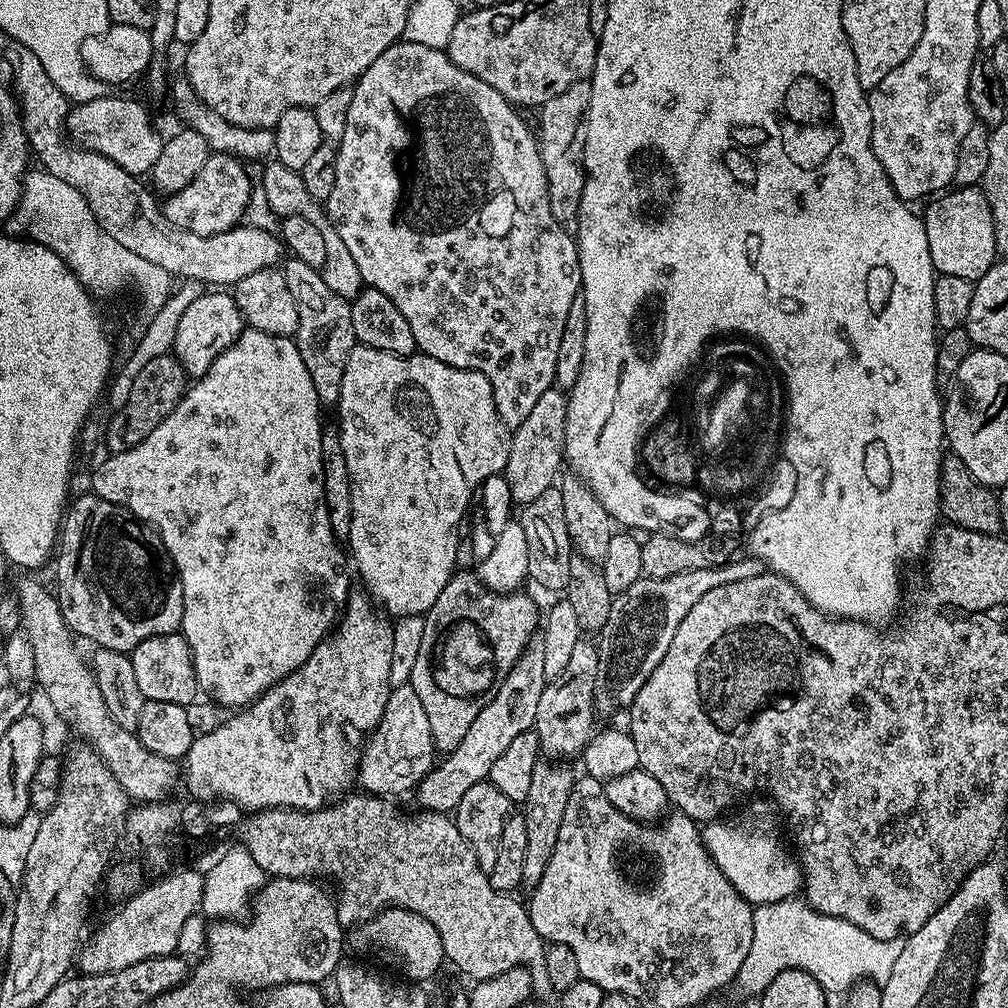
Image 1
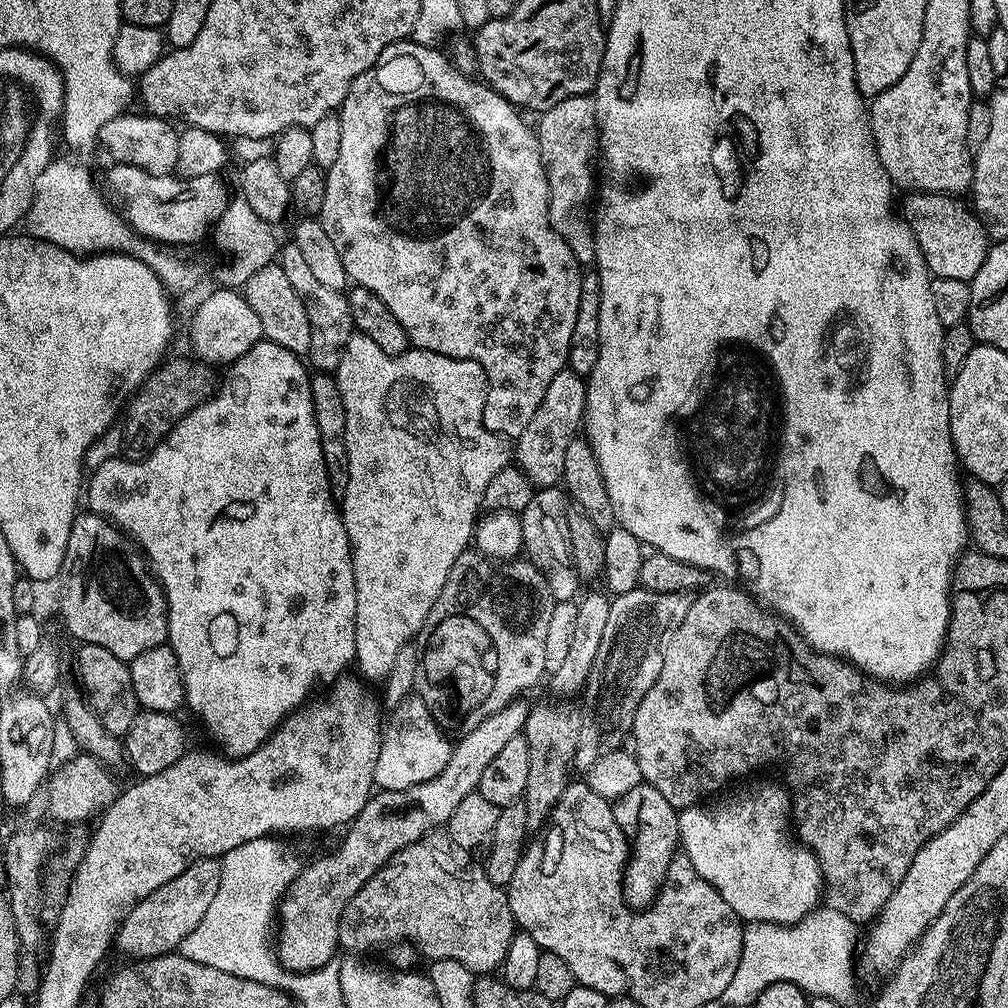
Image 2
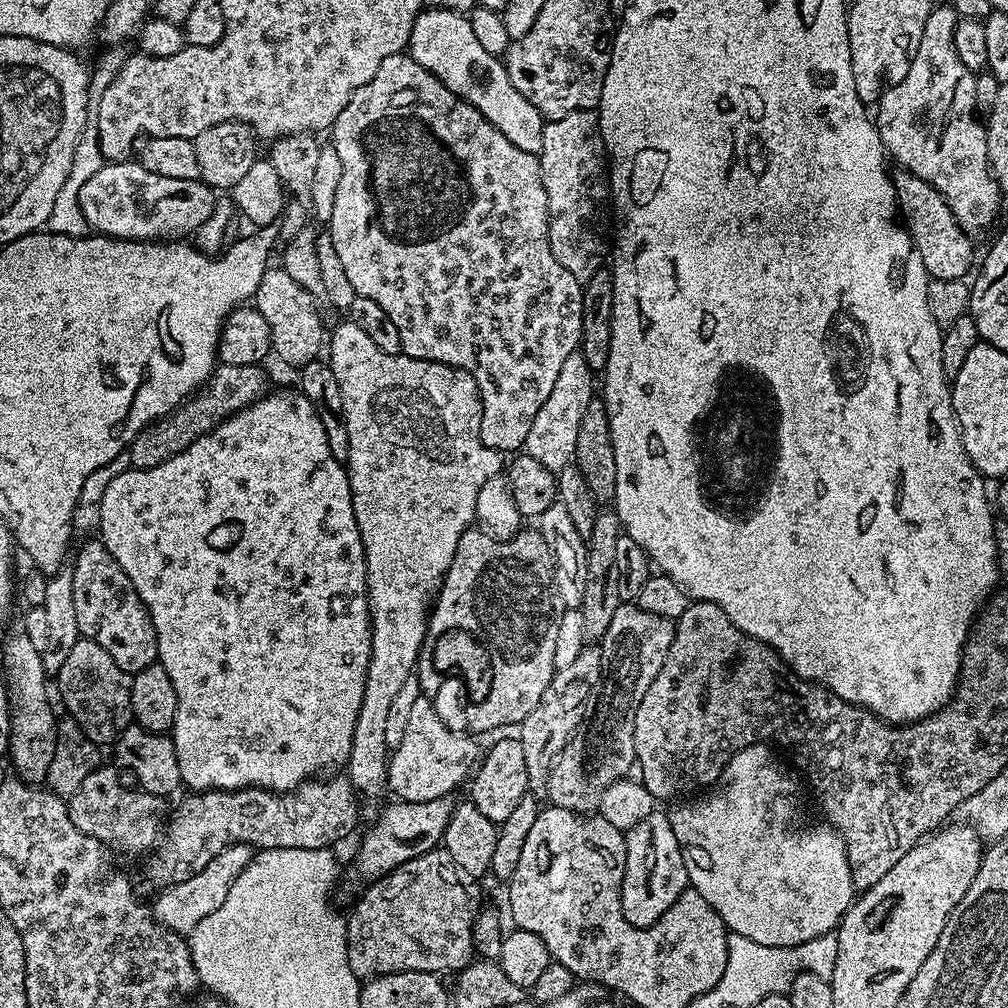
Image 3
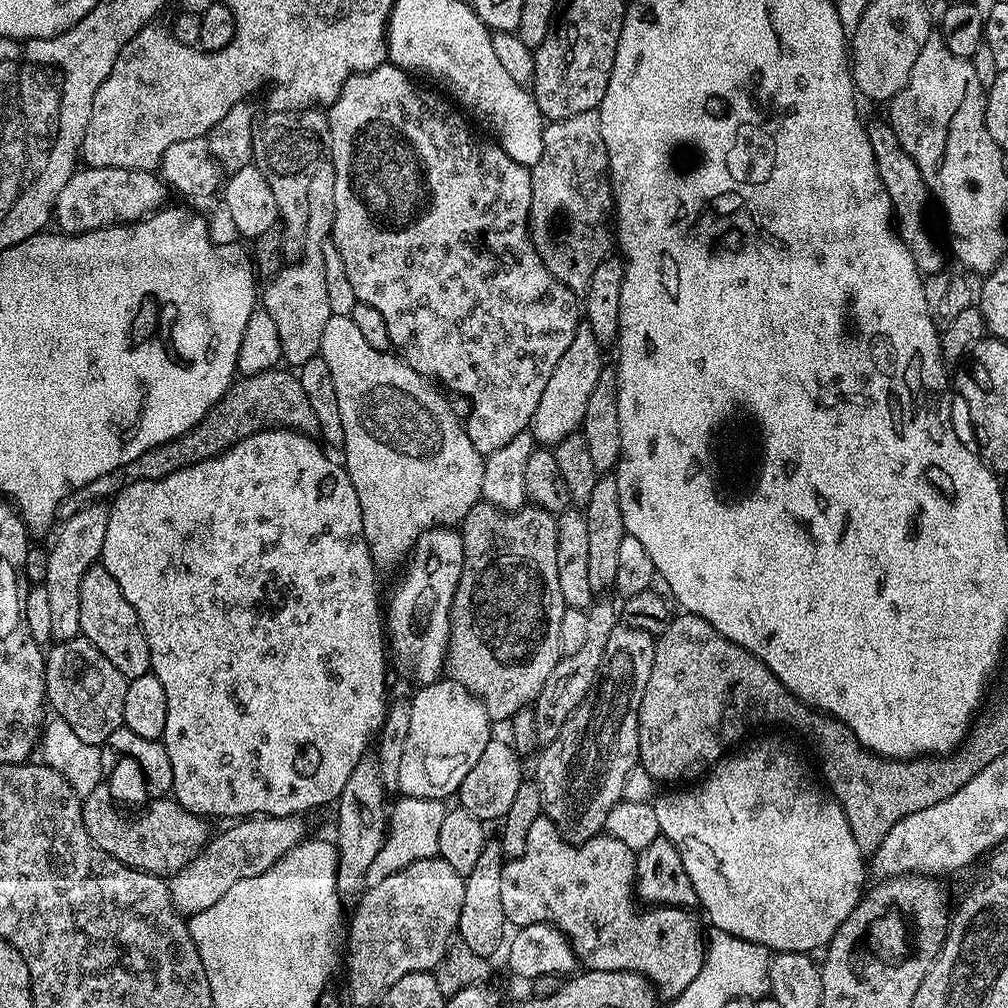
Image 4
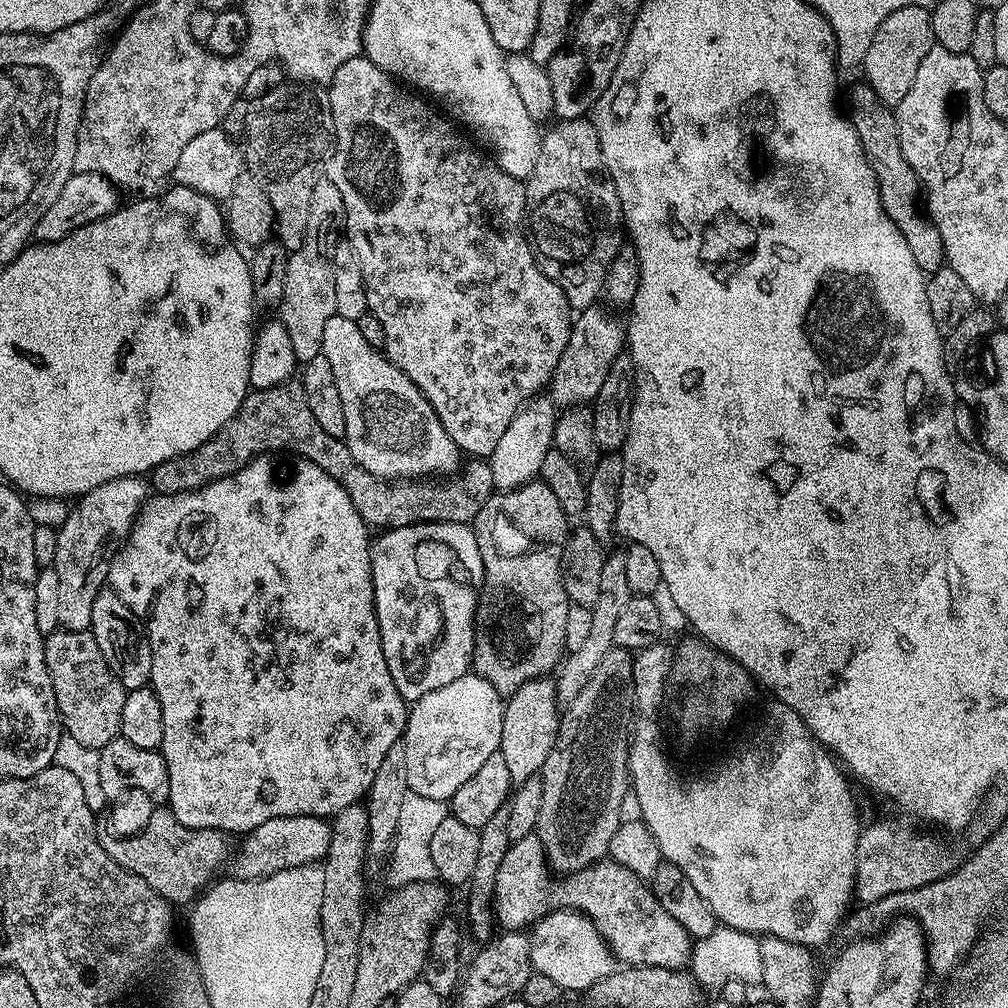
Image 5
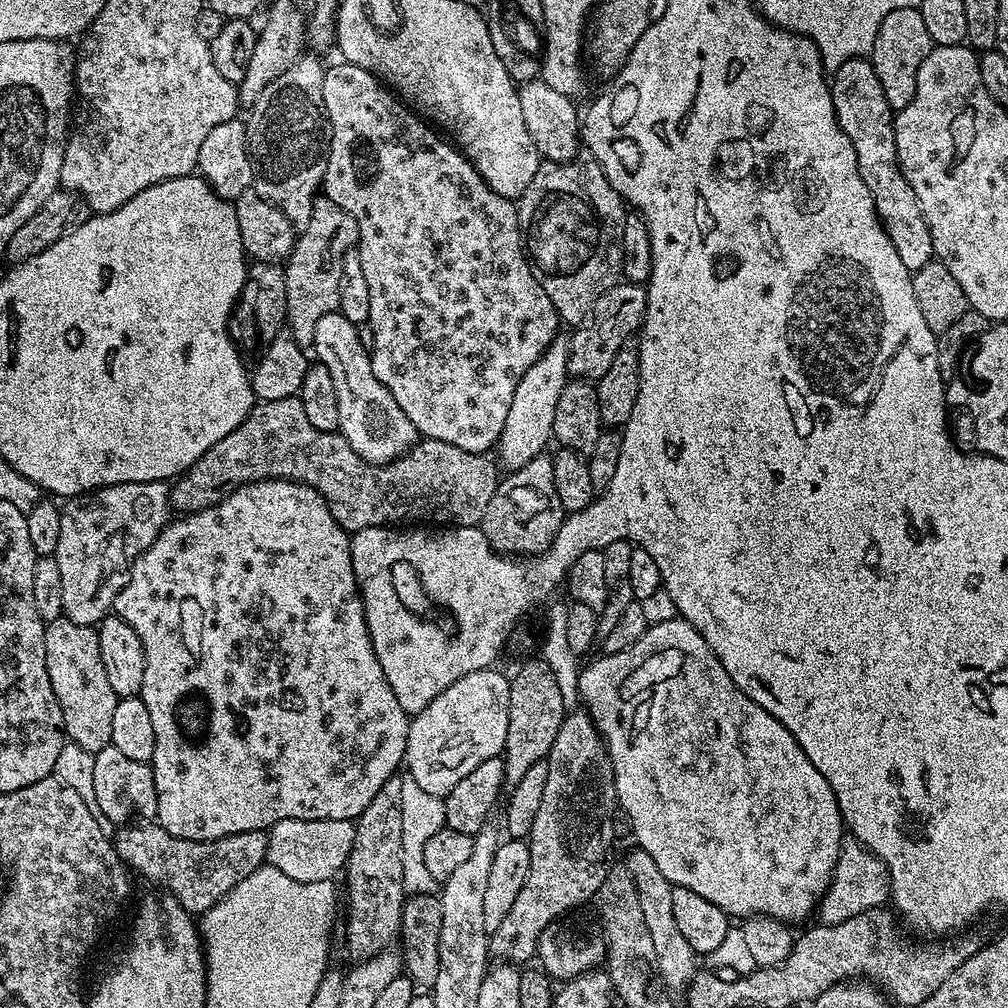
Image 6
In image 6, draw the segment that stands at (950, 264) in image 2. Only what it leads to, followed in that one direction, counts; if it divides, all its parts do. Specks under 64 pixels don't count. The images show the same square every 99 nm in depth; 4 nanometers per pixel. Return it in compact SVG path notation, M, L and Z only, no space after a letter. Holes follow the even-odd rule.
M861 58L842 62L842 66L835 69L834 75L831 77L830 87L836 120L840 124L840 129L846 134L846 138L850 138L850 142L854 146L858 174L862 174L862 182L866 182L866 186L874 198L874 206L881 226L886 230L890 242L894 242L894 250L898 250L898 258L902 258L906 270L910 273L922 270L922 266L926 266L934 259L930 230L926 226L926 218L922 218L918 198L914 198L914 190L910 190L910 182L906 182L900 169L898 150L896 149L894 110L882 94L882 82L878 82L878 74L874 74L871 59Z

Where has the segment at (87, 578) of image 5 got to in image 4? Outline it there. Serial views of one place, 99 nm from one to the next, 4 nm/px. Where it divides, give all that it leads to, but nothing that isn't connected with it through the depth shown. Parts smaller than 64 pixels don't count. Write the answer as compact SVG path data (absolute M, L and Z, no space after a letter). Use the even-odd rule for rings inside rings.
M85 503L70 519L59 525L60 533L56 536L52 548L47 549L46 578L42 587L49 595L52 620L53 641L74 640L81 635L80 619L82 606L82 580L86 570L90 570L100 560L102 546L106 542L109 505Z

